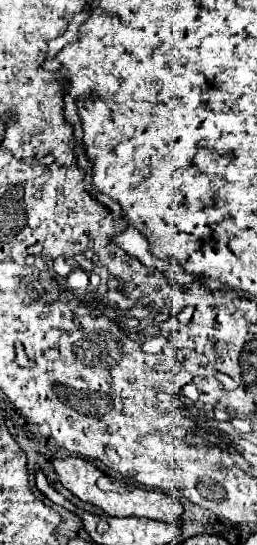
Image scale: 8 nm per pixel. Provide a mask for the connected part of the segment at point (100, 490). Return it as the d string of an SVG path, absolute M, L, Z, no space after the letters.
M78 456L54 460L54 470L56 470L58 480L62 482L64 488L68 488L80 500L102 508L106 514L112 514L112 516L144 516L144 518L152 518L152 520L164 520L164 522L170 522L170 524L176 524L176 526L180 524L182 504L176 498L172 498L170 494L164 494L162 490L144 490L144 488L136 488L132 484L122 484L114 478L108 478L92 462L78 458Z

